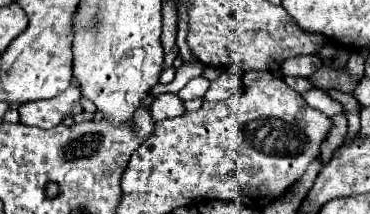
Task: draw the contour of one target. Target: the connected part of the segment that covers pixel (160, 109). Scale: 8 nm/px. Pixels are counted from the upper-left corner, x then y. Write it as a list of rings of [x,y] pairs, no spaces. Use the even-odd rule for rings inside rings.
[[[161,94],[155,98],[155,102],[151,106],[151,114],[155,116],[155,120],[175,118],[175,116],[181,116],[183,112],[185,112],[185,108],[177,94]]]

